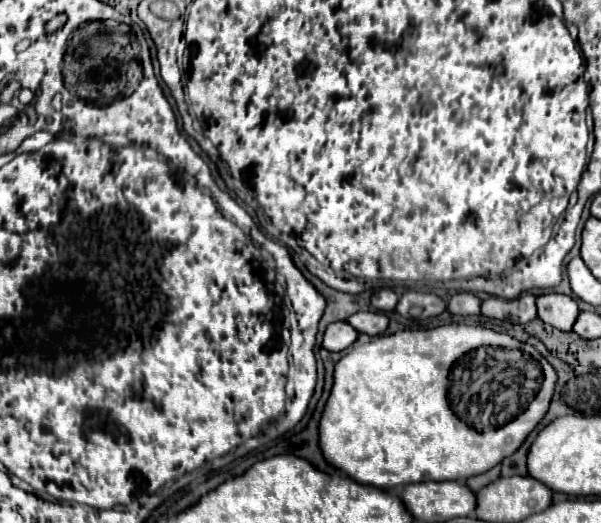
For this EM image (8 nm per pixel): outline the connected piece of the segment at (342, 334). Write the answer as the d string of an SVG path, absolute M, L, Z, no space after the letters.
M338 321L326 329L322 345L328 351L342 351L342 349L350 347L356 339L358 339L358 333L352 329L352 325L348 325L346 321Z

